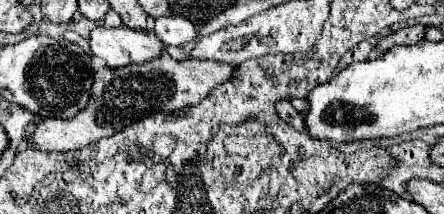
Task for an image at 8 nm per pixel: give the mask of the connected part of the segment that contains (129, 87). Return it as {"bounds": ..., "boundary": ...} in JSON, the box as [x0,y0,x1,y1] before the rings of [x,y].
{"bounds":[29,52,233,152],"boundary":[[[167,52],[137,66],[121,68],[103,68],[95,72],[89,106],[79,110],[73,118],[51,118],[37,126],[35,134],[29,140],[29,146],[45,152],[67,152],[81,150],[95,140],[113,136],[123,130],[127,124],[137,122],[143,116],[153,112],[173,112],[189,104],[197,104],[209,94],[217,84],[229,80],[233,66],[207,60],[173,60]]]}

